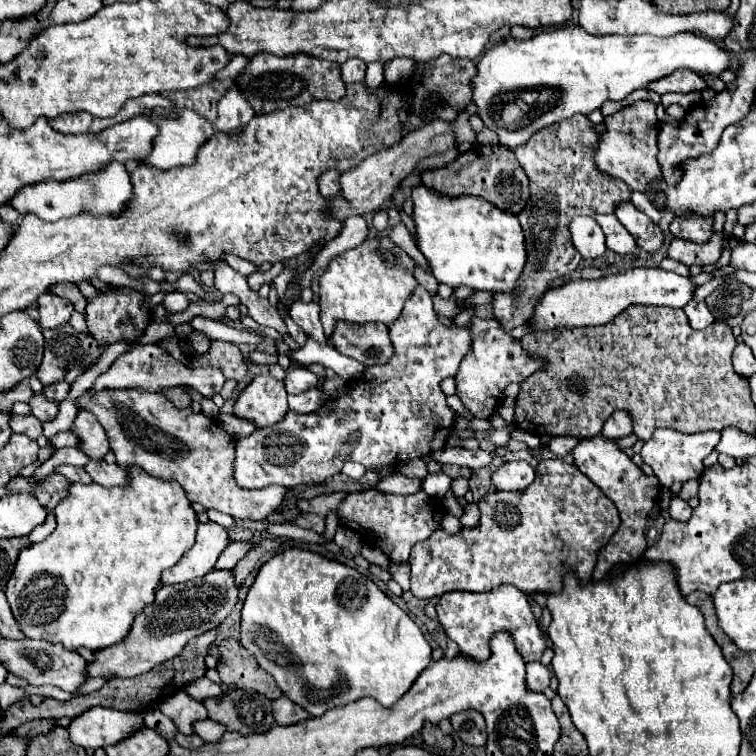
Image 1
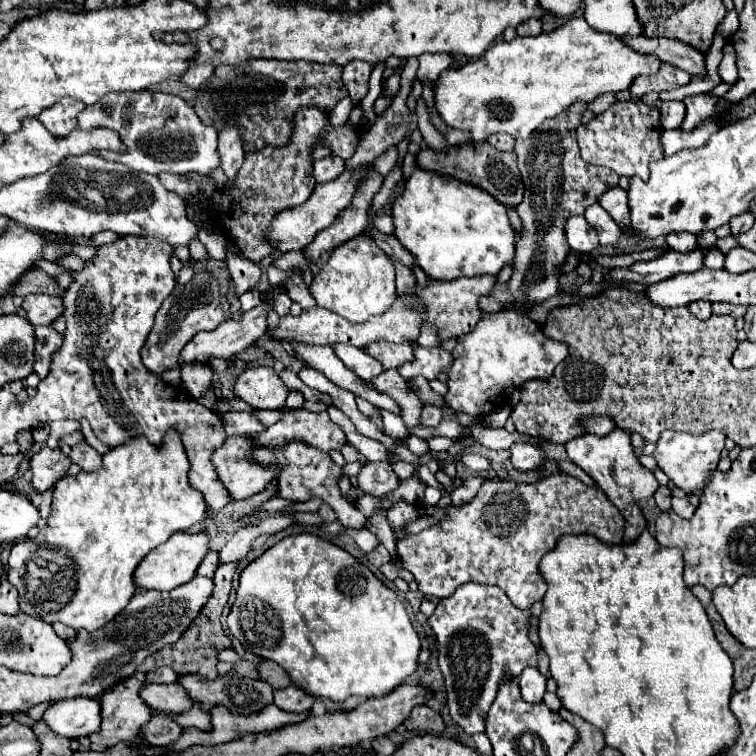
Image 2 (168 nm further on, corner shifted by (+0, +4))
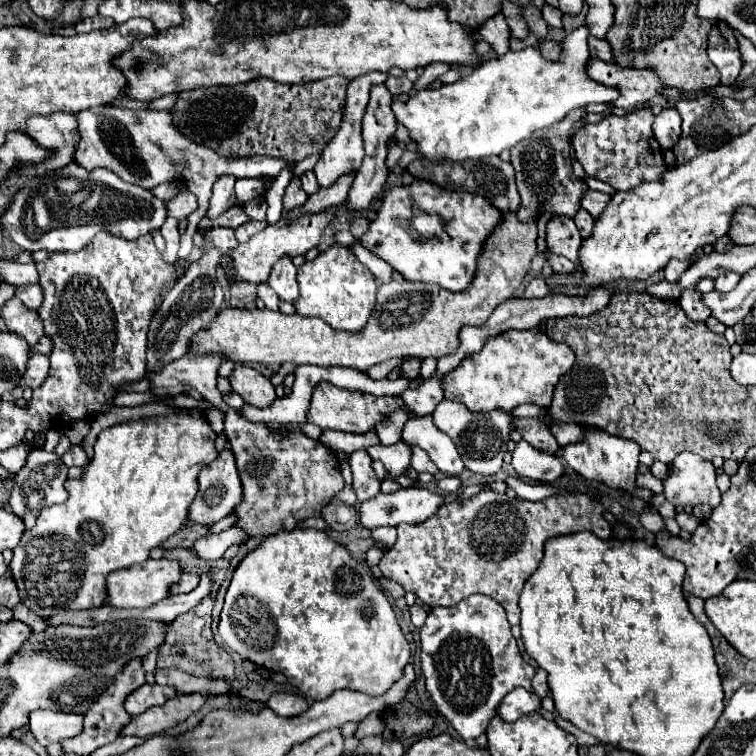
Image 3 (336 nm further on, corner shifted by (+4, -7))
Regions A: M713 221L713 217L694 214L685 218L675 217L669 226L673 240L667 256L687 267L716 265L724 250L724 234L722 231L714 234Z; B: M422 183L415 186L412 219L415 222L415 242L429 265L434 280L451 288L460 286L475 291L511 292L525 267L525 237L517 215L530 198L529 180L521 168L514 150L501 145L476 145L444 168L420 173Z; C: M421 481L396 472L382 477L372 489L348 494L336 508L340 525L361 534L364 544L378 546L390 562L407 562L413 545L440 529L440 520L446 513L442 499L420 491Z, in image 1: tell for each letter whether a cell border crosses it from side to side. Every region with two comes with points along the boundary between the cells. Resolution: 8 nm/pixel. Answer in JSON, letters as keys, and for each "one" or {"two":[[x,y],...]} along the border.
{"A":{"two":[[713,232],[703,243],[696,243],[681,237],[673,238]]},"B":{"two":[[422,182],[431,190],[451,197],[464,194],[479,196],[502,211],[516,215]]},"C":{"two":[[372,488],[387,493],[403,495],[419,491]]}}

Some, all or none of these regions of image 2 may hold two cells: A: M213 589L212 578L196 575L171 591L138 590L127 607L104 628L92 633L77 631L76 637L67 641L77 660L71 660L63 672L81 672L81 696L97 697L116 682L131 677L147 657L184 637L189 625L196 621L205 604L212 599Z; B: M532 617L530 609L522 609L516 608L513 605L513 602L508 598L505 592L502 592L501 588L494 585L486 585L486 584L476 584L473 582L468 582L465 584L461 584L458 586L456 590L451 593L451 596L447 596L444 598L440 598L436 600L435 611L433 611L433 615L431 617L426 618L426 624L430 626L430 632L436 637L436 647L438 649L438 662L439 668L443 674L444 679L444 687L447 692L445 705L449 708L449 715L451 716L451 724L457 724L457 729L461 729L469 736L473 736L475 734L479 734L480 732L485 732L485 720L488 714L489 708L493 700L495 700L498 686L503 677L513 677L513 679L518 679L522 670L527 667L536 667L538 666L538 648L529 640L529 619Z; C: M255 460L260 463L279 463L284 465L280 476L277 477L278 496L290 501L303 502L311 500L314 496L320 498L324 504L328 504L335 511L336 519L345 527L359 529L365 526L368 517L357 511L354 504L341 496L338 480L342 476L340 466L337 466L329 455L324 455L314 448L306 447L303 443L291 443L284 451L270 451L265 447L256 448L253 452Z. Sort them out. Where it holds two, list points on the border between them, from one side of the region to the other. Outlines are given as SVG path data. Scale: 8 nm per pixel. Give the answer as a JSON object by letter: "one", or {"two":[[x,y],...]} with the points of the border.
{"A":"one","B":"one","C":"one"}

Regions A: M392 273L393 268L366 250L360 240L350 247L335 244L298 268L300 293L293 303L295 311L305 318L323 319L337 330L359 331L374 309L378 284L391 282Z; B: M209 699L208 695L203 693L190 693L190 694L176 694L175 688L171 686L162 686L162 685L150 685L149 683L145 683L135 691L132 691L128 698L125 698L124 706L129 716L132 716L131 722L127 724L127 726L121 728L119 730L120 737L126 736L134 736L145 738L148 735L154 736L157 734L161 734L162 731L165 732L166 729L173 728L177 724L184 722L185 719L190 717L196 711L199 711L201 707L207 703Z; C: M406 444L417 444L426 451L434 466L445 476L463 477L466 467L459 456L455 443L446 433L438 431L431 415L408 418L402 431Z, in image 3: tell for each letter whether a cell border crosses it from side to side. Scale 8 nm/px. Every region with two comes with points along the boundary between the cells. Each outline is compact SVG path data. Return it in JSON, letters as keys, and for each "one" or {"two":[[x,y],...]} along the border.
{"A":{"two":[[350,247],[349,250],[378,283]]},"B":{"two":[[176,694],[163,704],[148,708],[133,717]]},"C":"one"}

